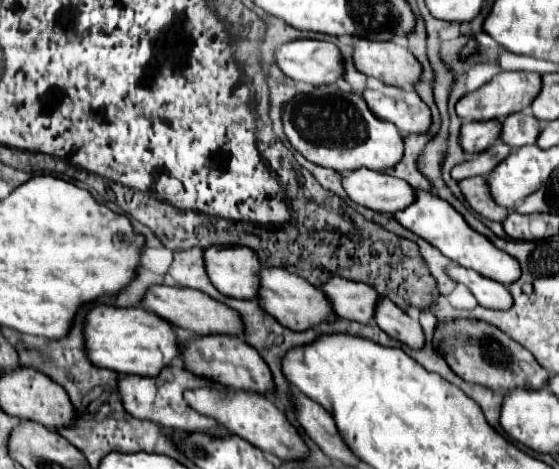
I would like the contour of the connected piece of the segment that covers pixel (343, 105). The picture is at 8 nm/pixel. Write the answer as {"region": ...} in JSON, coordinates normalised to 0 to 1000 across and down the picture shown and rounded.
{"region":[[[567,183],[560,196],[538,205],[535,213],[524,209],[517,217],[506,222],[506,277],[513,299],[521,303],[521,311],[538,324],[549,341],[581,354],[581,358],[596,358],[603,367],[628,367],[628,362],[642,362],[642,358],[660,358],[660,362],[685,362],[685,358],[699,358],[703,350],[714,345],[714,337],[721,333],[721,294],[710,281],[707,264],[678,256],[667,239],[660,239],[653,213],[642,200],[621,200],[603,192],[603,183]]]}

